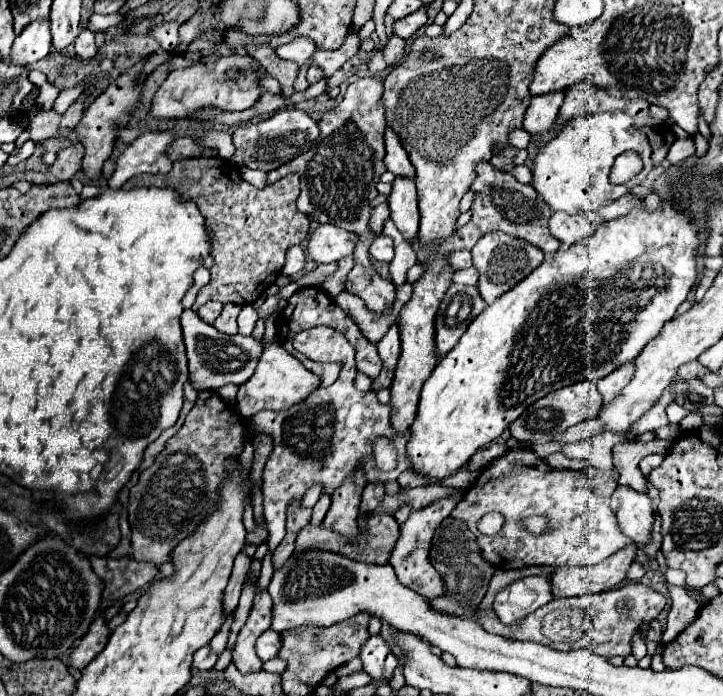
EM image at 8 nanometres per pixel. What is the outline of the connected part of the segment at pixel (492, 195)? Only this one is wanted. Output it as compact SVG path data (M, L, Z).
M488 162L476 164L476 180L470 184L470 190L474 192L474 202L472 202L472 218L466 226L458 228L452 238L444 242L432 242L432 244L422 244L414 242L412 248L416 252L418 264L424 264L430 256L434 254L452 254L456 250L470 250L484 234L502 230L514 238L522 238L534 246L538 246L546 254L554 254L560 248L560 242L550 234L548 230L548 220L552 216L552 210L548 204L540 198L540 194L532 188L532 184L520 184L512 174L496 170Z

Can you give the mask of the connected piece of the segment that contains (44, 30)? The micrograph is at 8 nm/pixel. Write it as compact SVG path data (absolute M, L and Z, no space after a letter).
M34 20L34 24L28 24L28 28L24 28L24 32L16 36L8 62L18 66L34 64L46 58L50 54L50 48L52 48L50 20Z

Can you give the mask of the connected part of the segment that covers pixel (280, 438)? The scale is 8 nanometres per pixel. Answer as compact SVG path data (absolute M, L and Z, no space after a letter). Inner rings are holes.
M317 326L302 330L294 336L294 348L314 362L340 362L340 378L328 386L316 390L304 402L292 406L284 412L258 412L252 422L258 434L268 434L274 440L274 450L266 462L262 474L262 494L264 494L264 518L270 530L268 550L274 552L284 538L286 506L294 498L302 498L304 492L314 484L322 482L324 492L332 494L340 482L354 472L358 464L366 464L364 470L368 480L394 480L406 466L406 442L410 432L398 434L390 422L390 406L380 404L374 392L358 392L354 388L356 362L350 342L329 326ZM374 438L392 438L396 446L396 468L392 472L378 472L372 458Z

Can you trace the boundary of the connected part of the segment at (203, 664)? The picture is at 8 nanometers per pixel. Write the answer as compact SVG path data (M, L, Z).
M202 646L196 654L194 654L194 668L198 670L212 670L216 664L216 654L210 650L210 646Z

